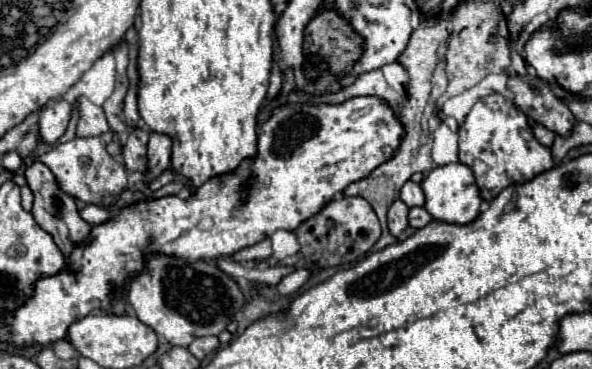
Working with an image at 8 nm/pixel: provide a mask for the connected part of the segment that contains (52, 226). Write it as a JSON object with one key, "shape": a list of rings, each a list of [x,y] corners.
{"shape":[[[33,162],[27,168],[25,176],[27,176],[29,188],[35,194],[35,202],[33,202],[33,210],[31,210],[35,222],[53,236],[55,244],[63,250],[63,256],[69,256],[69,248],[73,248],[73,244],[79,244],[81,240],[85,240],[85,236],[89,236],[91,226],[85,220],[81,220],[79,210],[75,206],[75,198],[61,192],[61,188],[57,188],[57,182],[53,180],[53,174],[49,172],[49,168],[45,168],[45,164]]]}

